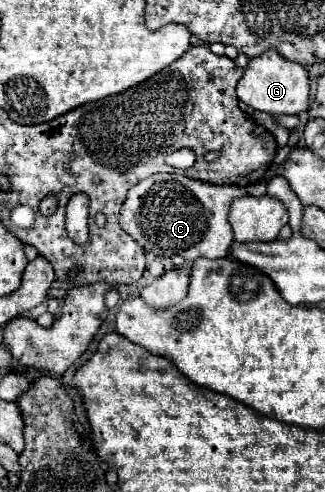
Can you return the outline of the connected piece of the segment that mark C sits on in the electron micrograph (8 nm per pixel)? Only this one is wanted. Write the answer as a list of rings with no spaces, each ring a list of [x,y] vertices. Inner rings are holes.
[[[151,174],[129,190],[119,224],[133,240],[155,256],[171,258],[173,254],[179,254],[189,262],[201,256],[225,258],[233,242],[229,208],[235,198],[245,194],[247,190],[241,186],[213,186],[177,174]]]

